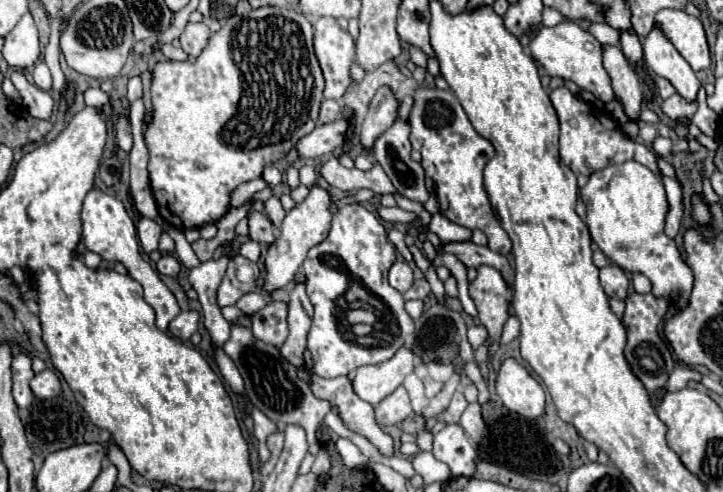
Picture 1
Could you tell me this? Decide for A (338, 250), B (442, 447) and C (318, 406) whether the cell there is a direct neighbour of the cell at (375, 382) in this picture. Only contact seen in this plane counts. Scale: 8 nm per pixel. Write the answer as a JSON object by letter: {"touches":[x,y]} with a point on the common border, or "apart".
{"A":{"touches":[377,363]},"B":"apart","C":"apart"}

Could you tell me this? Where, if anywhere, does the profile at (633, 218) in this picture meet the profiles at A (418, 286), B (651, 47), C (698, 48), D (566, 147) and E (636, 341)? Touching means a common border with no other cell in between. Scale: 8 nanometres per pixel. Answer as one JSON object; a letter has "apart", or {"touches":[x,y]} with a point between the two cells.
{"A":"apart","B":"apart","C":"apart","D":{"touches":[626,161]},"E":{"touches":[660,298]}}

